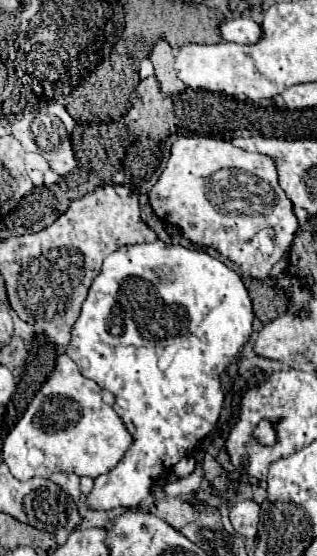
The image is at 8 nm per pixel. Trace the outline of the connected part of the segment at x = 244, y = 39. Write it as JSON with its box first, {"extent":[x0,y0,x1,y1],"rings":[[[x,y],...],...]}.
{"extent":[219,18,263,44],"rings":[[[245,18],[227,20],[221,24],[219,30],[223,40],[235,42],[235,44],[257,44],[263,38],[263,28],[257,22],[245,20]]]}

